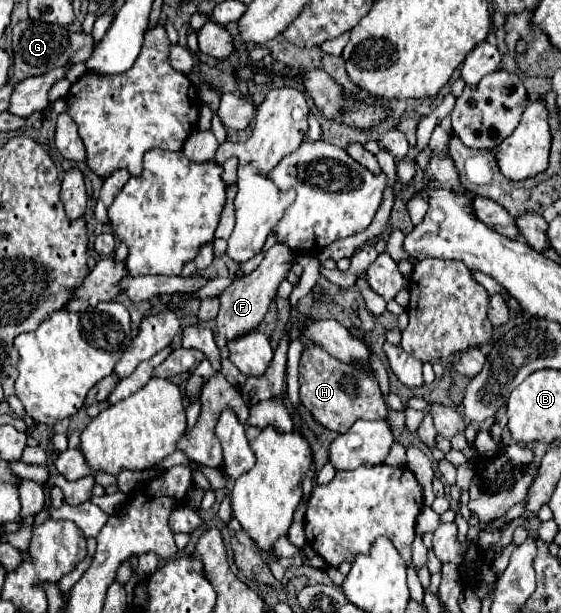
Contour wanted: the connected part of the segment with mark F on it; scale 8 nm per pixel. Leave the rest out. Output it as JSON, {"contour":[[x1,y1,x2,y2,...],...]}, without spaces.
{"contour":[[274,244,262,264,248,276,236,280,232,286,228,286,222,294,220,294,220,314,216,318,216,344,220,348,220,354,222,358,228,356,228,350,226,350,226,342,240,336,240,334,246,334,250,330,254,330,260,320,264,318,268,306,270,306,270,300,276,296,276,288,280,284,280,280,286,278,288,274,288,268,290,268,290,256,292,256,292,250,288,246,282,246,282,244]]}

